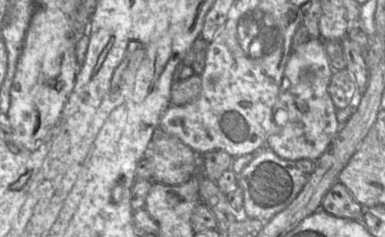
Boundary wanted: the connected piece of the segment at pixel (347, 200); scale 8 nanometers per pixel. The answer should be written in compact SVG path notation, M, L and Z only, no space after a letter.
M337 181L322 201L323 209L337 217L358 220L365 208L358 203L345 185Z

